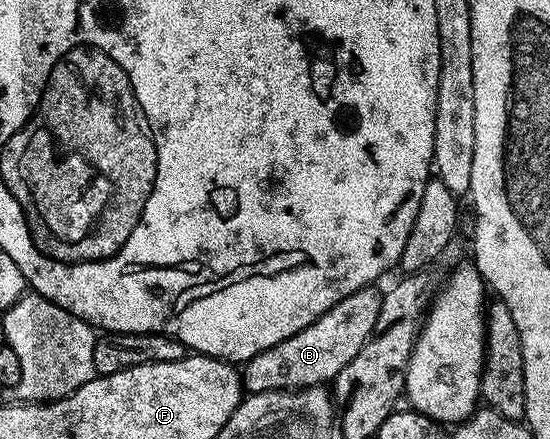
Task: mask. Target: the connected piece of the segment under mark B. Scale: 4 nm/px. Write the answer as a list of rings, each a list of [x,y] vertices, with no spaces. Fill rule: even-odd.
[[[369,285],[350,293],[306,329],[294,333],[286,341],[258,353],[242,367],[242,387],[257,395],[263,391],[286,391],[301,387],[319,387],[335,380],[336,374],[367,345],[372,338],[376,322],[380,320],[381,292]],[[328,379],[328,380],[327,380]]]

